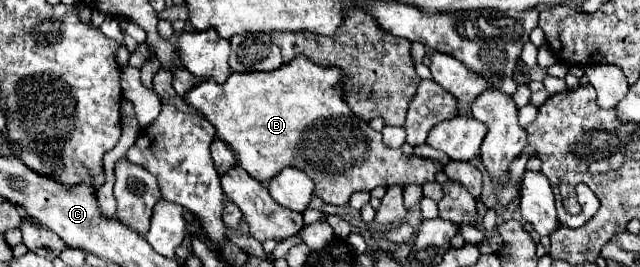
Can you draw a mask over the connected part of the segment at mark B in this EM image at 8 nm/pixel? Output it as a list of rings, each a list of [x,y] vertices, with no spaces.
[[[297,56],[295,60],[271,72],[233,72],[223,86],[207,80],[189,90],[185,102],[197,108],[217,128],[217,136],[237,152],[241,158],[241,168],[245,168],[249,176],[259,182],[267,182],[283,168],[295,166],[315,182],[317,196],[333,206],[347,206],[353,192],[369,192],[375,186],[423,186],[425,182],[433,182],[435,174],[441,170],[441,164],[429,158],[419,158],[415,154],[405,154],[403,150],[387,148],[381,140],[381,132],[375,132],[367,120],[357,118],[351,112],[343,100],[343,84],[345,80],[339,68],[323,68],[303,56]]]

